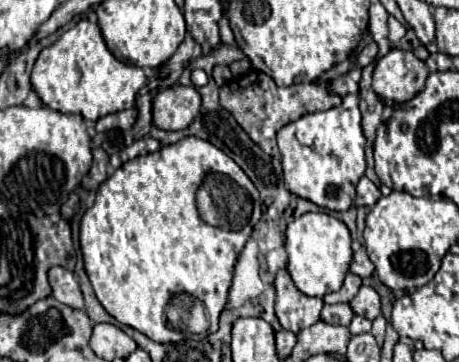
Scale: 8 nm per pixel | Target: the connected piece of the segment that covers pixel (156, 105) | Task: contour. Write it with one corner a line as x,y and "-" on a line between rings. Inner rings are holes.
175,85
153,99
153,123
163,131
179,131
199,115
201,95
195,87

